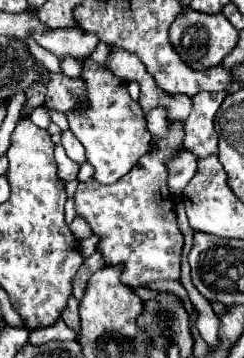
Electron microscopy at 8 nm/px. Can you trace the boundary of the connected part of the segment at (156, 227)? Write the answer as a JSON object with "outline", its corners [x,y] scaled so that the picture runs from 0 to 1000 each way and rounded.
{"outline":[[[627,304],[602,327],[602,355],[627,388],[652,394],[652,422],[586,433],[578,450],[496,506],[422,517],[389,500],[324,511],[307,534],[316,606],[340,606],[373,651],[406,656],[398,701],[422,712],[430,740],[496,740],[496,791],[529,802],[586,802],[635,779],[734,779],[734,723],[750,696],[750,656],[725,634],[709,595],[717,573],[684,528],[676,444],[750,416],[750,344],[684,338],[676,304]]]}

